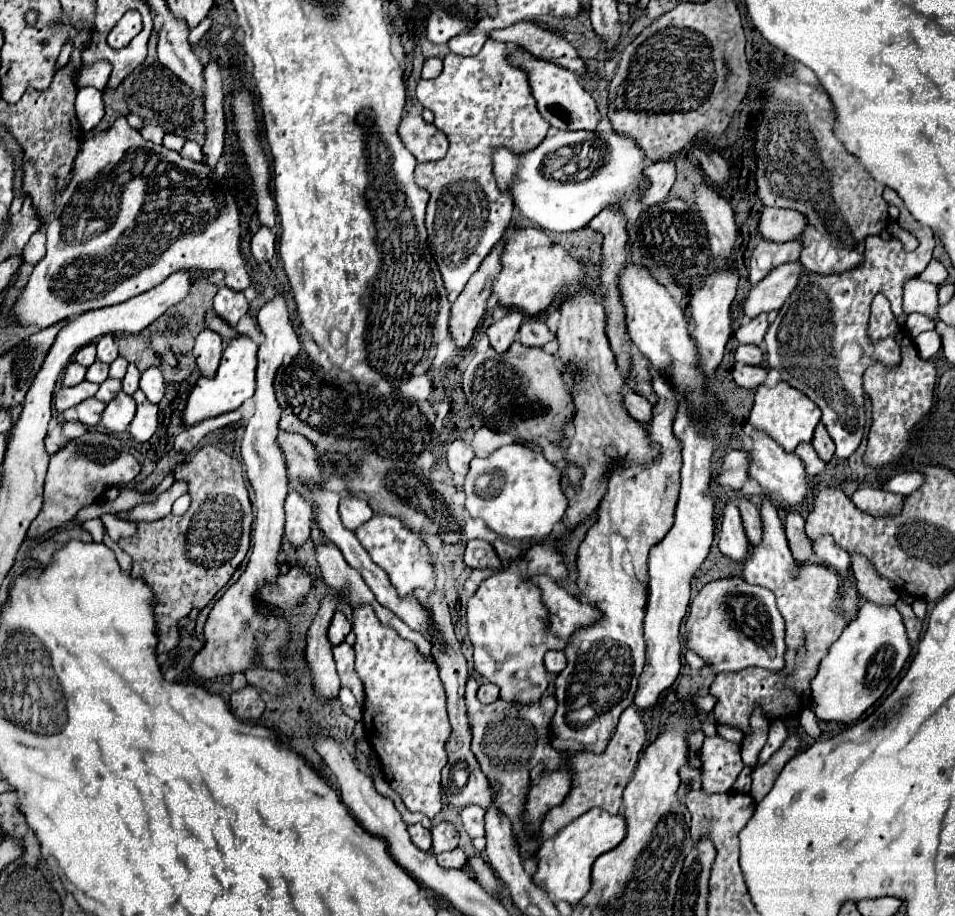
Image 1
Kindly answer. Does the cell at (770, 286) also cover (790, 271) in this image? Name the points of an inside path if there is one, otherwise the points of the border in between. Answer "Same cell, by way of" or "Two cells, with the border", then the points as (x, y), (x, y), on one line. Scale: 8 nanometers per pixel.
Same cell, by way of (771, 282)

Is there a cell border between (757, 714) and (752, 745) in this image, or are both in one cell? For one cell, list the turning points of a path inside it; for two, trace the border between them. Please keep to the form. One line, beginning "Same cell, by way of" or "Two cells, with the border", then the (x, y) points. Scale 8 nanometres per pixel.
Same cell, by way of (762, 730)

